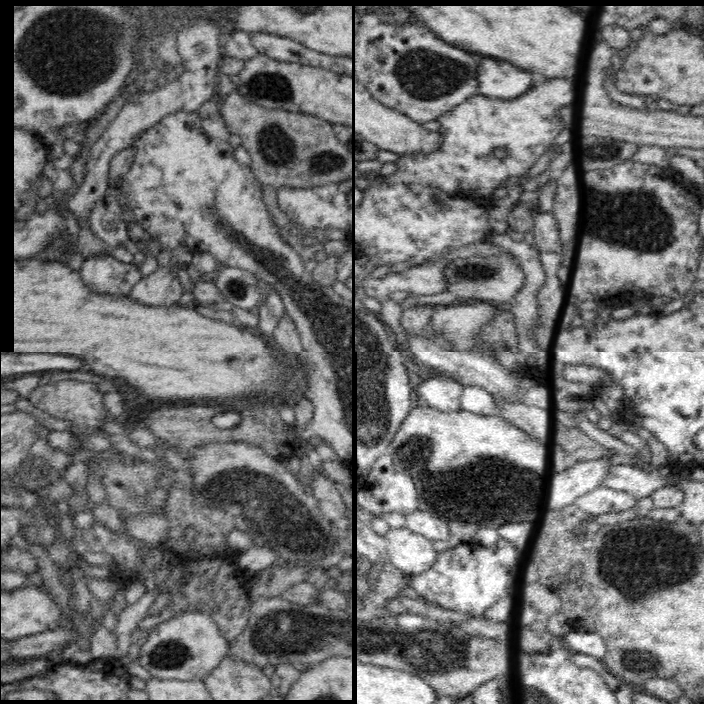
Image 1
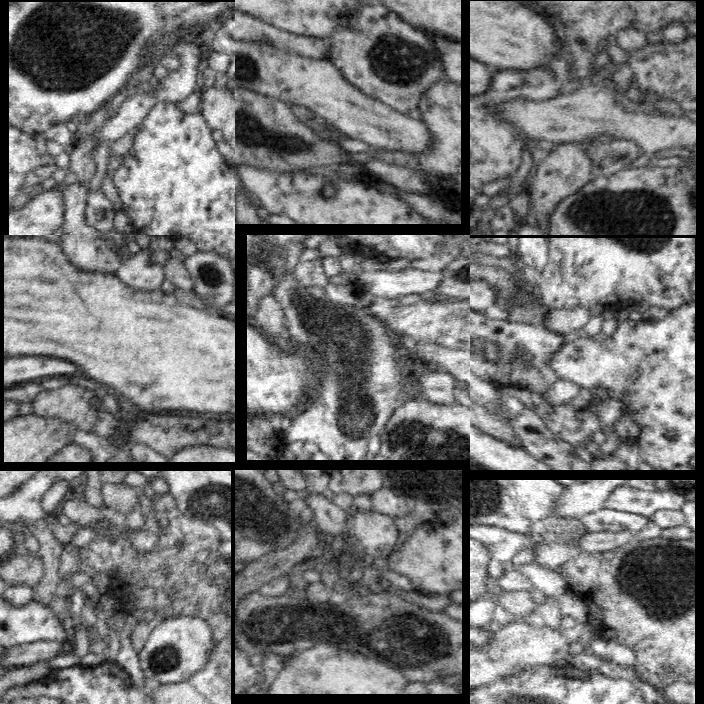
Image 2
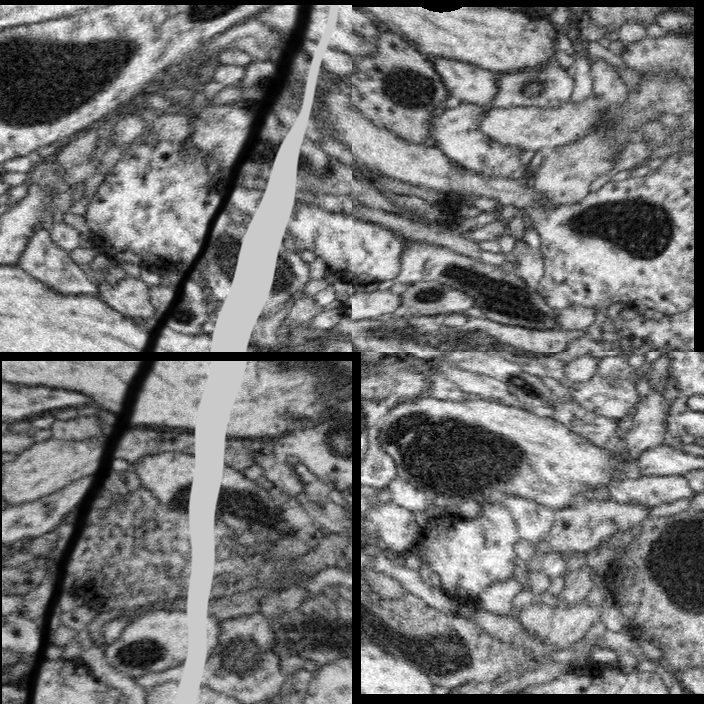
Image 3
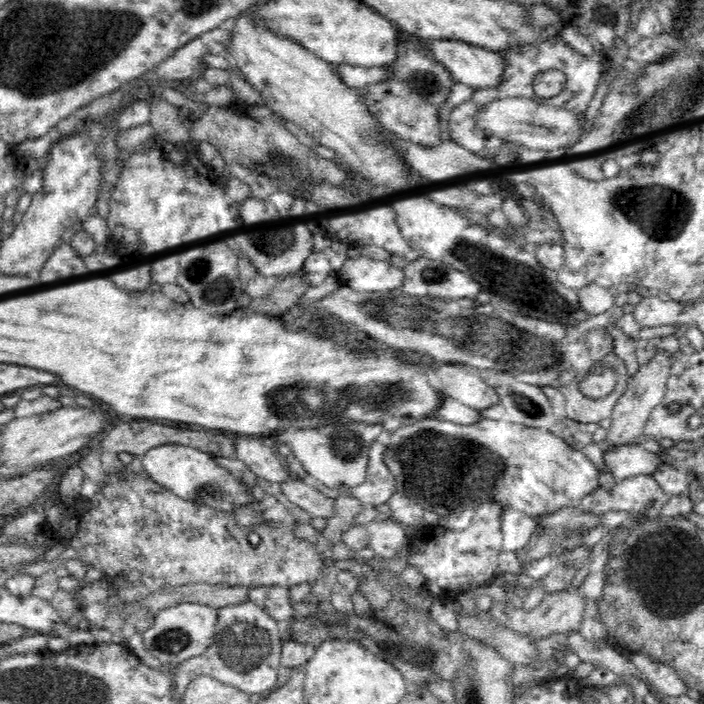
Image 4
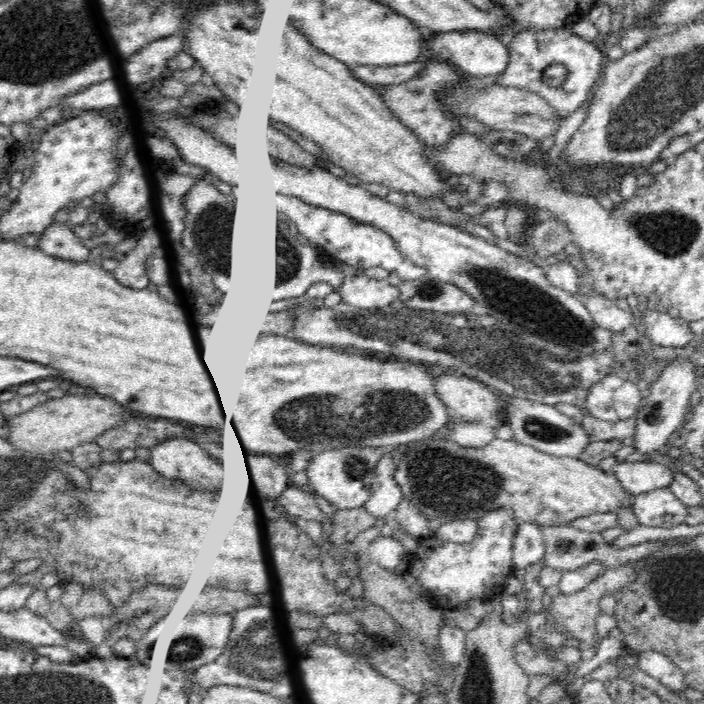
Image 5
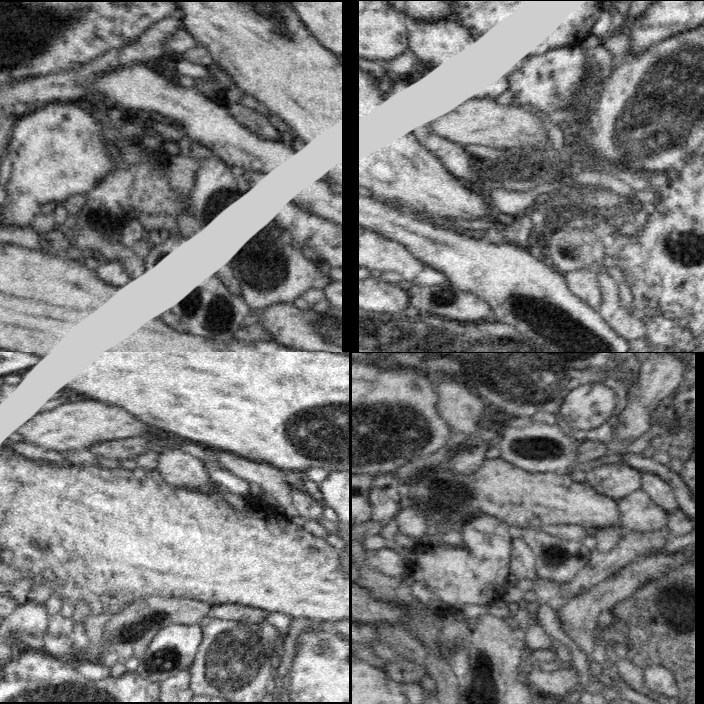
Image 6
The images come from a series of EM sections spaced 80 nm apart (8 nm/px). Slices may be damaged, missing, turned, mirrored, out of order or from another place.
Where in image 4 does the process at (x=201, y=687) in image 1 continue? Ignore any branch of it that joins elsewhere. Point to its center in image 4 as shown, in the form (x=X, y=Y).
(x=208, y=700)

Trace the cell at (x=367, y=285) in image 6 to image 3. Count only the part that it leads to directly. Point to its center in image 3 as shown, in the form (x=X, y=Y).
(x=374, y=306)

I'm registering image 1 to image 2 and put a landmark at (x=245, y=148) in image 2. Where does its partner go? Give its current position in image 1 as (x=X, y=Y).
(x=277, y=164)

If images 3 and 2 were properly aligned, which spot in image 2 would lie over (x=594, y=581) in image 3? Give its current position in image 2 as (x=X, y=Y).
(x=570, y=599)

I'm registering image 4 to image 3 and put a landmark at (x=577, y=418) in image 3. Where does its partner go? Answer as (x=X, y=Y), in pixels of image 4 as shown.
(x=559, y=425)

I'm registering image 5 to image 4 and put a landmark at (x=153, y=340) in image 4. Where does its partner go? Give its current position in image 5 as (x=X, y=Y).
(x=155, y=338)

